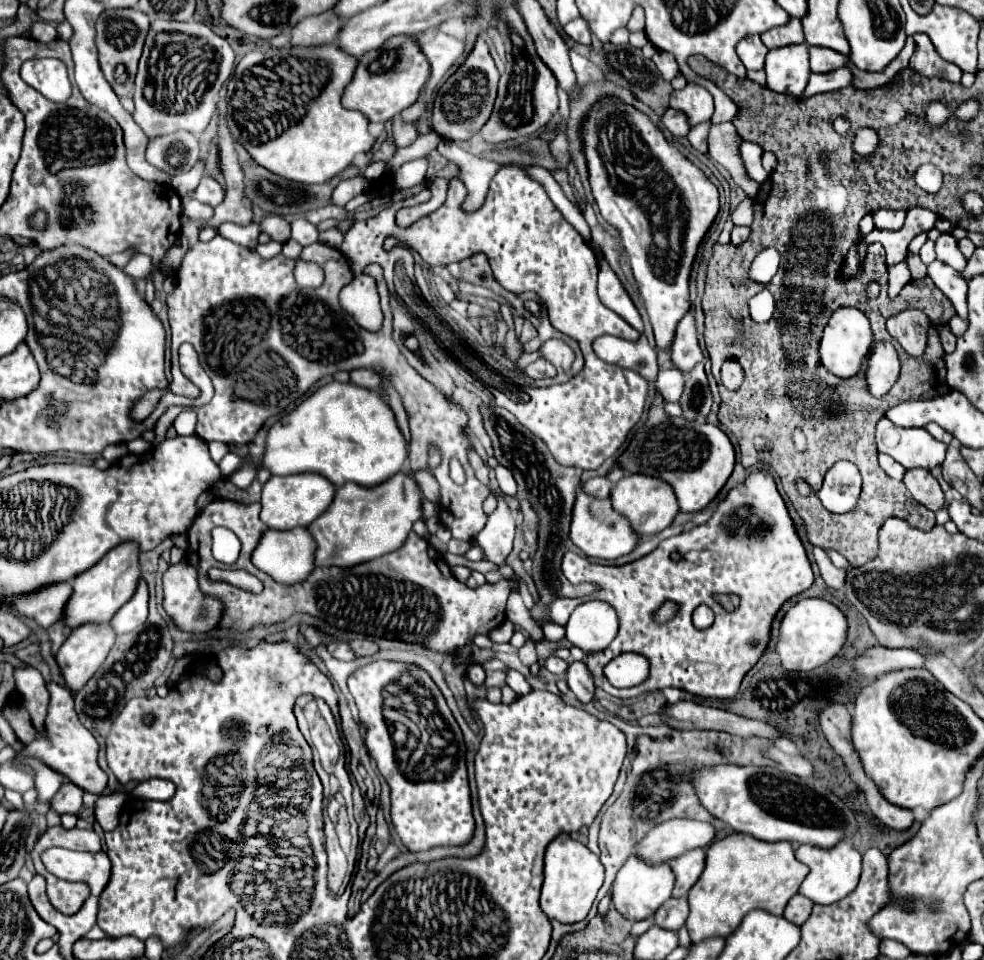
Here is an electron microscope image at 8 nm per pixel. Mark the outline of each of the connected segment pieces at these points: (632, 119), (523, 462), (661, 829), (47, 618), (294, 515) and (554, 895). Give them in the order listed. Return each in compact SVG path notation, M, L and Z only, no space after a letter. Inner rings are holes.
M603 98L589 114L583 126L585 156L589 166L589 182L593 196L597 200L601 216L613 224L623 238L625 252L633 268L633 276L645 300L649 320L653 324L657 348L665 350L671 346L675 336L675 326L687 314L689 302L689 272L695 260L699 242L709 230L713 218L719 212L717 188L703 176L703 172L693 166L675 146L671 146L661 130L657 130L651 120L635 110L633 106L621 102L619 98Z
M483 404L481 406L485 430L493 440L495 458L499 464L509 468L515 476L517 486L521 488L523 496L531 502L535 512L539 514L539 550L533 558L533 582L539 590L539 606L549 606L559 596L577 596L577 592L595 592L595 586L589 584L577 584L573 586L567 582L567 578L561 574L561 558L567 552L569 544L569 524L571 524L571 510L575 502L577 486L581 484L581 470L579 468L567 468L555 462L547 446L531 434L527 428L523 428L511 412L497 404Z
M669 820L655 826L645 840L639 842L637 854L653 864L677 858L693 848L707 848L717 836L709 822L699 820Z
M63 582L63 584L47 586L37 592L19 596L15 602L15 608L19 614L33 618L43 628L49 628L55 622L63 620L63 610L69 598L71 598L71 584Z
M291 474L291 476L271 476L263 484L261 498L261 520L273 530L293 530L297 526L309 526L317 516L321 516L333 502L335 486L327 482L321 474Z
M557 836L545 850L545 880L541 888L539 904L551 920L559 920L563 924L581 922L597 896L597 890L603 884L603 864L599 856L595 856L581 842L565 836Z

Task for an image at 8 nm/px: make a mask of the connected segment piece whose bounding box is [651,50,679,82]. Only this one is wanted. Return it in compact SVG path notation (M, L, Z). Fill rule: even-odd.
M655 52L653 54L653 58L651 58L653 62L655 62L655 66L659 68L659 72L661 72L661 76L667 80L667 82L671 82L677 74L679 74L679 68L677 68L677 62L675 62L675 58L673 56L669 56L667 52Z

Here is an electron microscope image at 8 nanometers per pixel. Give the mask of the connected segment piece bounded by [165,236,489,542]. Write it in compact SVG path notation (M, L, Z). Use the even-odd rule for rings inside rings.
M215 236L209 242L197 242L195 246L191 246L177 270L177 286L171 294L167 294L165 300L171 326L172 381L168 389L190 398L200 395L200 390L180 373L178 362L181 344L195 344L201 366L205 366L215 386L213 400L207 406L195 410L197 436L205 442L217 440L223 444L249 444L267 418L301 400L321 376L335 374L337 370L369 366L379 372L385 370L385 374L389 374L389 380L401 394L403 406L409 416L411 472L427 468L429 444L435 444L441 450L443 462L441 466L433 468L433 476L441 486L439 518L445 528L451 526L453 538L473 542L487 522L481 506L489 496L489 490L475 478L475 472L467 460L469 438L465 434L465 428L469 418L459 404L443 396L431 382L419 376L415 368L405 362L403 354L393 342L393 316L381 266L371 264L363 270L363 274L369 274L377 280L381 310L385 314L381 330L367 332L361 330L339 304L339 290L355 276L347 258L343 258L337 248L321 242L305 246L301 258L323 268L325 280L319 288L299 288L293 278L295 262L285 258L283 254L265 260L255 250L239 246L223 236ZM451 458L457 458L465 468L467 480L463 486L457 486L449 478Z

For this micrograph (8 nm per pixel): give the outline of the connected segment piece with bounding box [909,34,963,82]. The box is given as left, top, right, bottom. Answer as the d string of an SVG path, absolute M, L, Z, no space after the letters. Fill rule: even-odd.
M915 34L915 54L911 56L911 68L927 78L945 78L949 82L961 80L961 70L955 64L943 62L939 54L935 54L935 46L931 46L931 40L925 34Z

